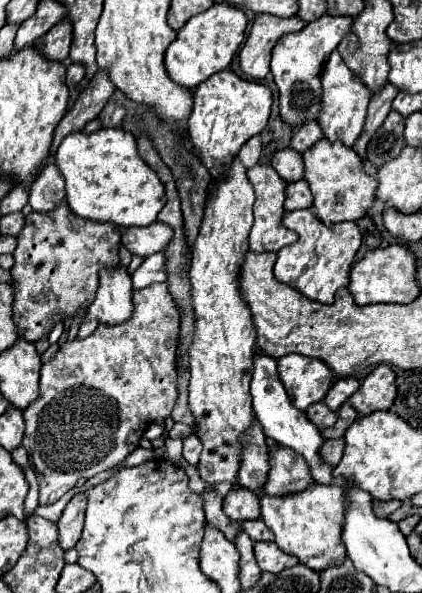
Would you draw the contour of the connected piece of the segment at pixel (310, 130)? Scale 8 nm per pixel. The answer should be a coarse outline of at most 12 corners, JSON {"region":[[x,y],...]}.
{"region":[[318,122],[294,132],[316,214],[360,220],[378,182],[362,158]]}

